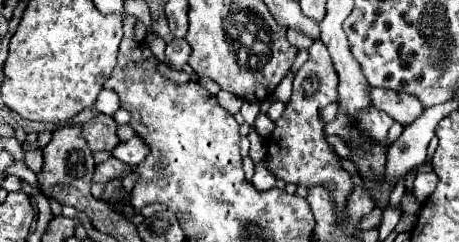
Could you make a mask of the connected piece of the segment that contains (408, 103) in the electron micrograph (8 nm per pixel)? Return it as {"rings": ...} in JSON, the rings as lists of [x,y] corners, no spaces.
{"rings":[[[371,89],[371,105],[379,107],[387,115],[391,115],[403,127],[413,123],[423,111],[423,105],[419,103],[419,99],[415,95],[399,93],[399,91],[391,91],[391,89]]]}

